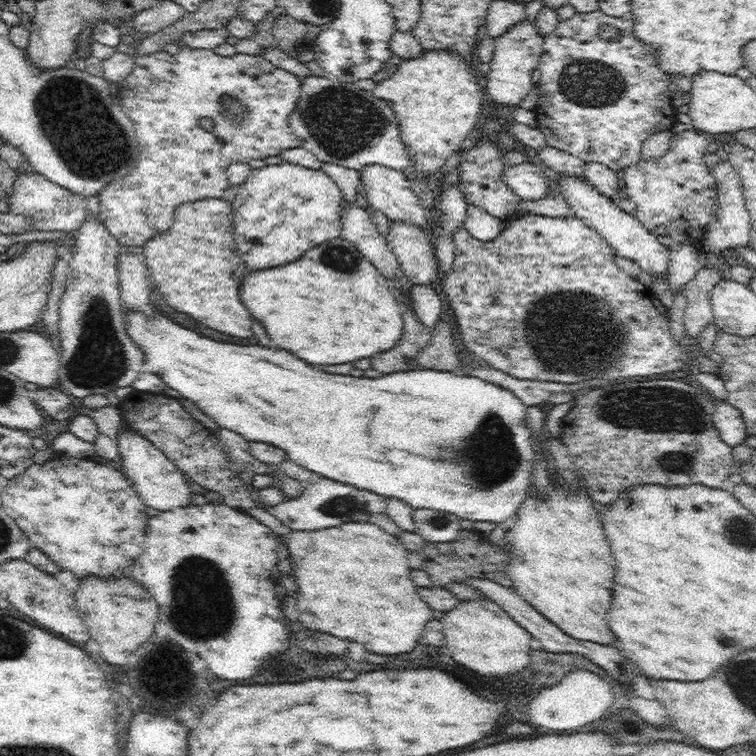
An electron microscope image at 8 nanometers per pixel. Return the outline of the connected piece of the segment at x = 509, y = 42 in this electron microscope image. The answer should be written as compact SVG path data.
M520 20L508 26L498 38L494 38L495 50L489 62L490 70L487 73L488 82L486 91L494 102L502 105L511 104L518 107L520 102L530 92L536 79L539 58L543 51L544 36L538 34L535 23L529 20Z

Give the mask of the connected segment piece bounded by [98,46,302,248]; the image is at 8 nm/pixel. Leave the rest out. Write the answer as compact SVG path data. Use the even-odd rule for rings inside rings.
M184 46L180 47L175 55L170 55L168 52L160 50L150 54L134 55L134 58L135 65L132 72L122 82L116 82L117 91L114 96L120 102L120 107L122 107L124 114L134 124L138 145L140 145L140 156L138 156L138 162L136 162L134 170L128 176L116 178L99 193L98 221L111 232L115 240L120 242L120 245L144 248L150 238L154 238L156 234L162 234L162 232L166 232L168 228L172 227L176 210L180 205L208 198L221 198L224 191L230 188L228 176L226 175L226 170L228 170L230 164L238 164L238 162L247 163L250 160L256 160L256 158L265 159L268 156L278 156L283 150L301 146L301 140L293 132L288 118L290 118L292 110L296 108L296 102L300 98L302 83L295 74L274 66L270 61L258 54L250 56L249 54L236 53L233 56L225 57L216 54L212 50Z

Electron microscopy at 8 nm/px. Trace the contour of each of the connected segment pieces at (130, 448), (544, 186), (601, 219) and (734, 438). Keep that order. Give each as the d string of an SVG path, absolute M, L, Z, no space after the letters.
M128 427L120 428L118 430L118 454L124 466L124 473L132 479L136 491L140 493L142 501L147 506L158 512L168 512L168 510L182 510L184 506L191 504L190 498L193 492L184 473L168 460L166 455L152 442L135 434Z
M532 162L507 167L502 178L523 202L543 200L551 192L549 178Z
M560 174L558 184L562 189L562 196L567 201L571 212L580 218L590 228L593 228L616 251L616 257L628 258L641 266L642 270L658 274L662 279L666 278L668 262L670 262L670 248L659 236L654 236L652 231L644 228L644 225L635 218L634 214L627 214L615 204L615 199L608 199L600 195L585 178L577 176L565 176Z
M714 398L714 404L716 408L713 421L718 429L719 437L732 448L742 444L749 434L742 420L741 411L724 400Z

